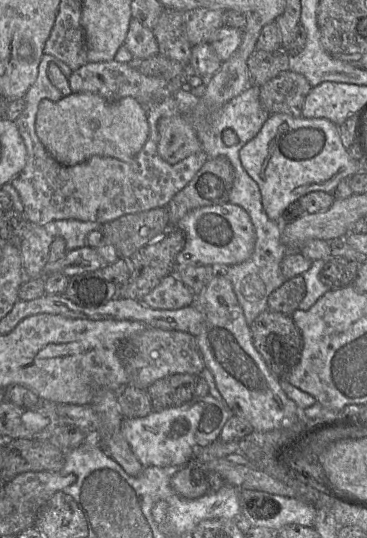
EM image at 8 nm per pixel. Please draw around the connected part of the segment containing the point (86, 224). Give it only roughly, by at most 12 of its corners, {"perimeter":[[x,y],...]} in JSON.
{"perimeter":[[54,220],[43,227],[62,237],[67,251],[87,246],[87,235],[103,224]]}

